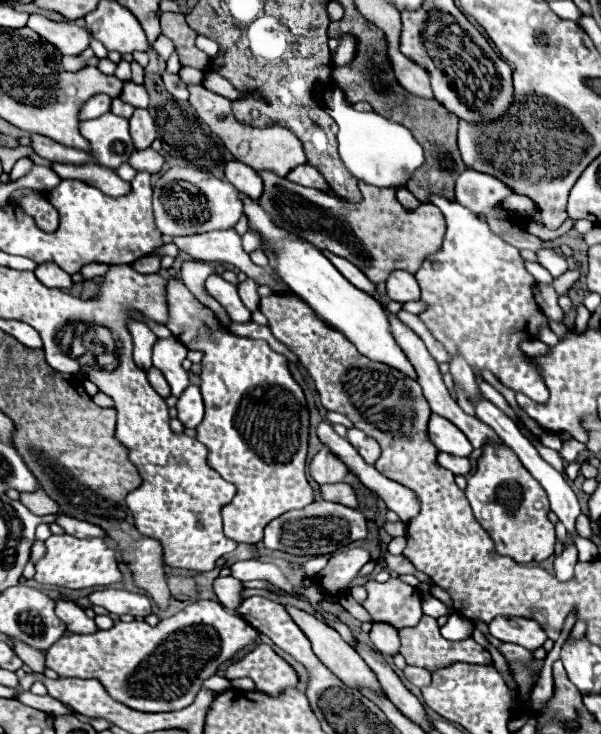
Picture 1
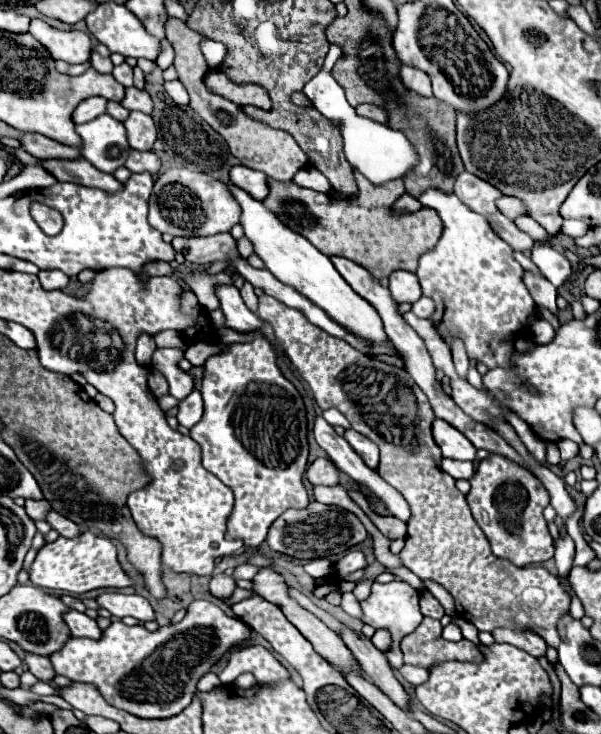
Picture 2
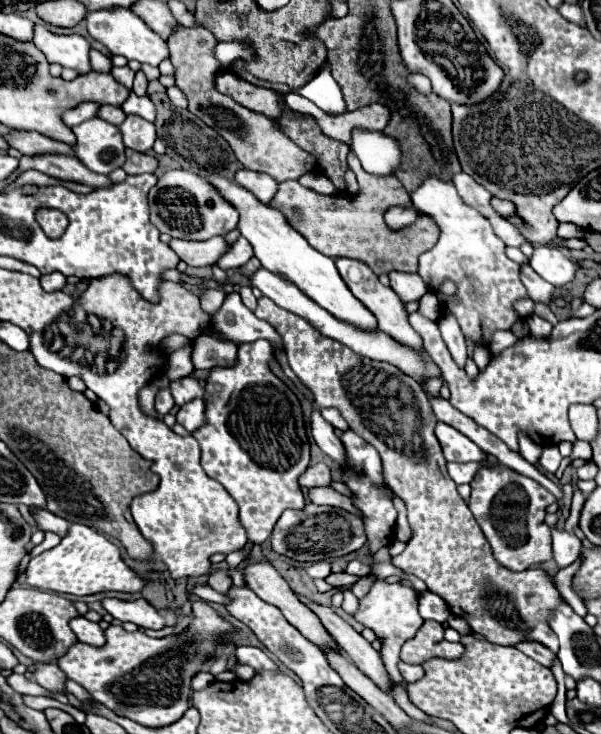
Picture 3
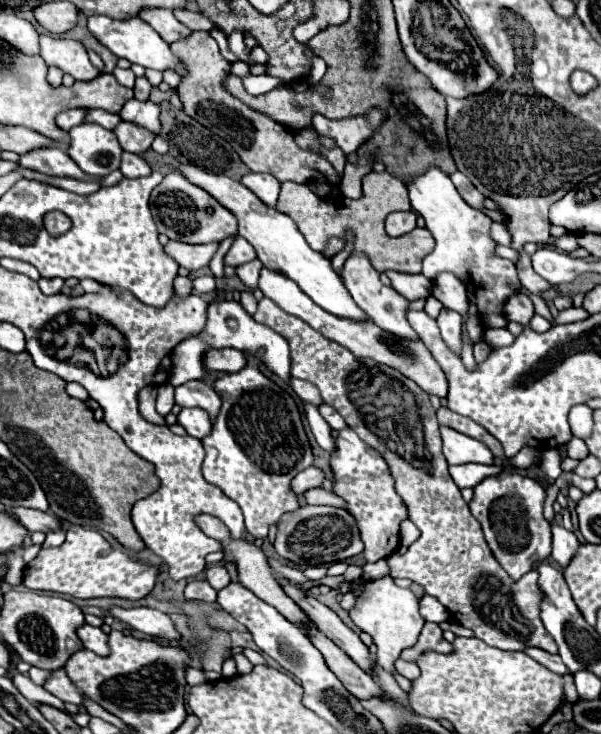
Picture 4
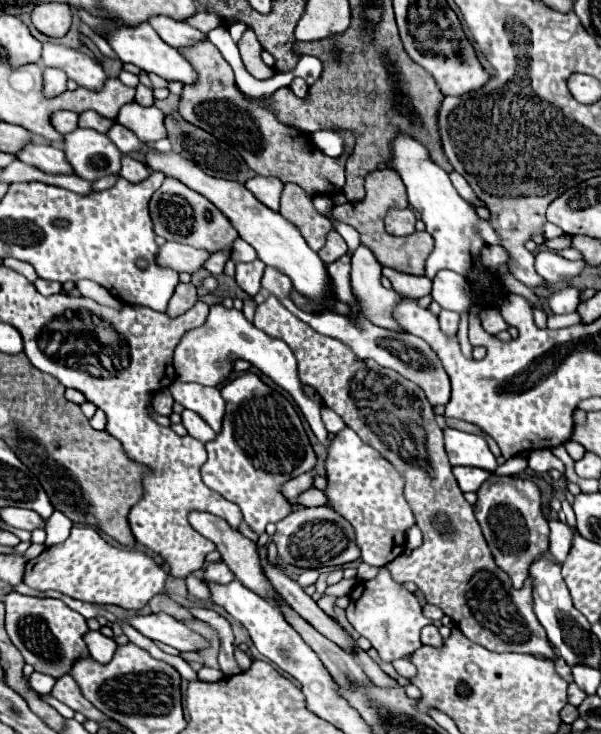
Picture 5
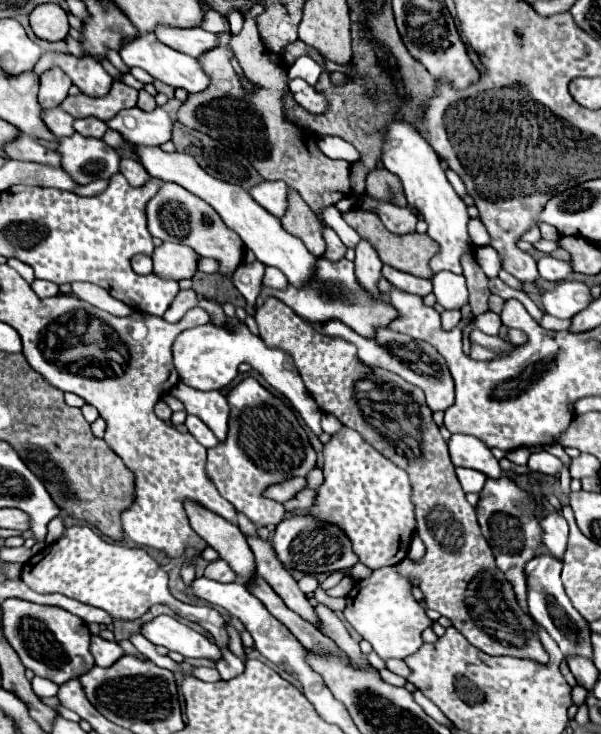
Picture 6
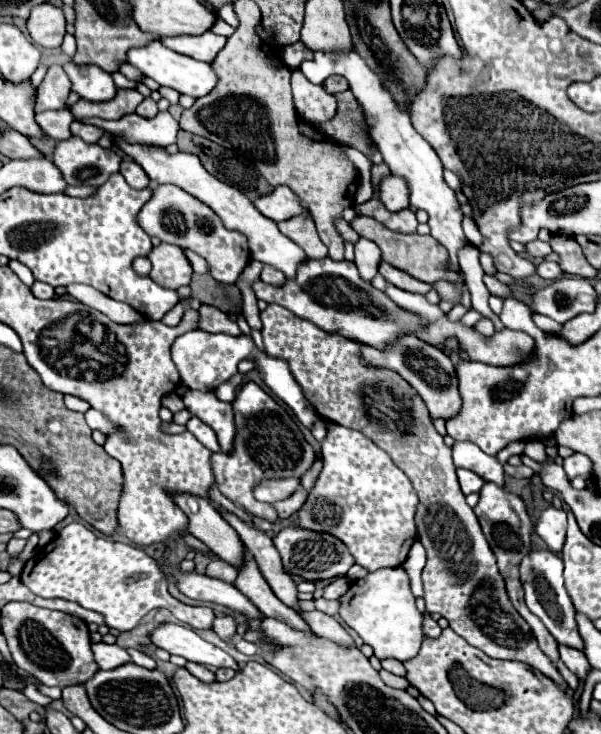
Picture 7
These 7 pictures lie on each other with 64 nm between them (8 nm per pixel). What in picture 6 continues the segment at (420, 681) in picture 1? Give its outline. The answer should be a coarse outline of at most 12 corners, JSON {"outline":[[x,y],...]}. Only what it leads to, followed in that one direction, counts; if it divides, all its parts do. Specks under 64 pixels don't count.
{"outline":[[386,660],[388,670],[408,678],[412,670],[404,660]]}

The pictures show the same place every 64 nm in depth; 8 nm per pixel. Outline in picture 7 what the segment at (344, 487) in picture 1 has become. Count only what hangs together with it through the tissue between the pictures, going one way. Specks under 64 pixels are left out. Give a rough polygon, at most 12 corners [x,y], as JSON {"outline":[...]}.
{"outline":[[300,488],[290,498],[276,502],[280,518],[288,518],[304,506],[308,490]]}

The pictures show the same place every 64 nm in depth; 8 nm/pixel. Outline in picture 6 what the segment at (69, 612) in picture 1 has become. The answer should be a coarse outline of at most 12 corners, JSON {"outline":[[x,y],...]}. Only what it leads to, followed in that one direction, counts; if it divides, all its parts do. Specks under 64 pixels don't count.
{"outline":[[90,638],[96,664],[106,668],[124,654],[118,642]]}

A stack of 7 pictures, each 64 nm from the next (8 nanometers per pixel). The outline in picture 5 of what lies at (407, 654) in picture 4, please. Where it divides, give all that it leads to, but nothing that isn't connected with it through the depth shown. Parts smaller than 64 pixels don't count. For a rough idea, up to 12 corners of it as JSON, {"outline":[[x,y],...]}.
{"outline":[[434,624],[422,628],[422,644],[440,648],[442,636]]}

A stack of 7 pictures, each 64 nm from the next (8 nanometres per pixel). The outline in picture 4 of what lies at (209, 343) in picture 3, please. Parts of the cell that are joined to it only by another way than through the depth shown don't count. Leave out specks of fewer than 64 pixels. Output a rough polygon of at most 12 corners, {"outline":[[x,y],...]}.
{"outline":[[214,348],[204,354],[204,368],[236,372],[246,358],[236,348]]}

